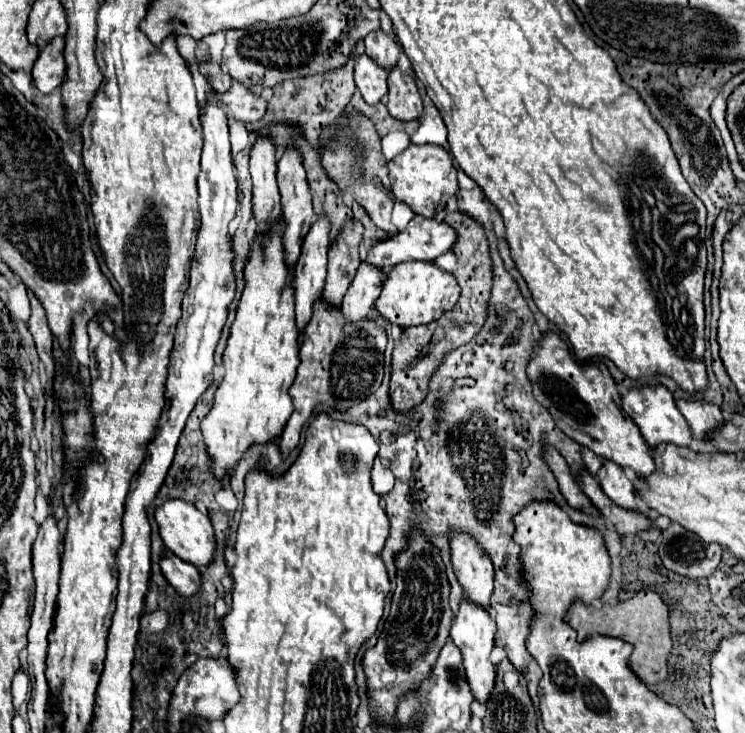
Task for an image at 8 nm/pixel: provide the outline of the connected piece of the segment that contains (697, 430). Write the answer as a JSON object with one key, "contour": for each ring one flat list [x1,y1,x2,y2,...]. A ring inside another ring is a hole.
{"contour":[[674,400,674,402,678,410,686,416,686,422,690,424,694,438,702,442,706,440,708,432,712,432,724,422,722,410,712,402,700,402,700,400]]}

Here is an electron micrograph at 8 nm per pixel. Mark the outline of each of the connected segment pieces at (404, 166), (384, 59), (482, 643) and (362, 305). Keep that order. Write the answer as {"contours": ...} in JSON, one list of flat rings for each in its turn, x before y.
{"contours":[[[410,144,406,150,396,154,386,164,388,168,388,180,390,180,390,192,396,200,404,202,412,208,414,214,420,214,424,218,432,218,438,210,442,210,458,190,456,180,456,168,452,162,452,156,446,148,434,146,434,144,422,144,414,146]],[[376,30,376,32,370,32,366,38,364,38,364,44,366,44,366,54,376,60,376,64,384,66,384,70,390,70,398,64,398,46,392,42,392,38,388,34,384,34,382,30]],[[462,598,460,600,460,610,454,616,454,622,452,622,452,628,450,628,450,640,462,652,464,668,466,668,466,678,468,678,472,694,474,694,474,698,478,702,486,702,488,694,494,688,496,666,490,662,490,652,494,648,494,634,496,634,496,622,492,620,492,616,484,608,480,608,476,604,472,604,470,600]],[[366,262,360,264,358,274,342,302,342,314,346,320,350,320,350,324,368,318,374,306,374,300,380,296,382,278,384,274,380,268,368,266]]]}

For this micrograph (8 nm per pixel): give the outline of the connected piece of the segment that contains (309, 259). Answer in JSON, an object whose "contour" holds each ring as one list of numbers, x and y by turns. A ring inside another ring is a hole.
{"contour":[[320,216,310,228,302,244,302,254,294,272,294,302,296,302,296,326,300,326,300,336,308,320,312,318,314,302,322,296,326,280,326,260,328,260,328,220]]}

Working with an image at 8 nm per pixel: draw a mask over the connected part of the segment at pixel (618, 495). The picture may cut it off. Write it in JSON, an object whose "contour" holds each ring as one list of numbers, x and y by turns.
{"contour":[[604,460,602,468,598,470,596,476,600,480,602,490,606,492,606,496,610,500,614,500,616,504,620,504,624,508,634,508,636,506,636,502,634,502,636,488,618,464,612,464,610,460]]}

